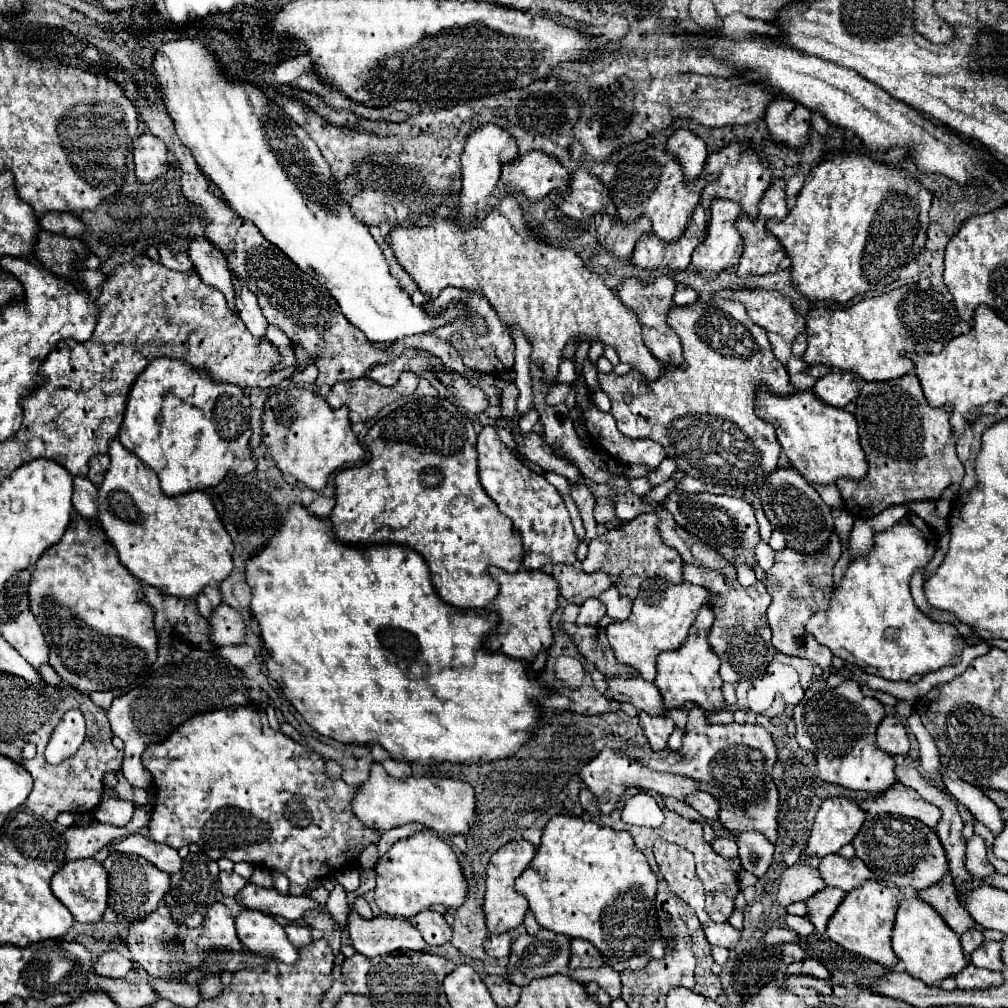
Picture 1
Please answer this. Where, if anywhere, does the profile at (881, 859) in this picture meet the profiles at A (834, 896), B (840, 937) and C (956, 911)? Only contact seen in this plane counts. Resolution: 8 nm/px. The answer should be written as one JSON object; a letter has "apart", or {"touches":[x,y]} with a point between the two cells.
{"A":"apart","B":{"touches":[887,883]},"C":{"touches":[932,885]}}

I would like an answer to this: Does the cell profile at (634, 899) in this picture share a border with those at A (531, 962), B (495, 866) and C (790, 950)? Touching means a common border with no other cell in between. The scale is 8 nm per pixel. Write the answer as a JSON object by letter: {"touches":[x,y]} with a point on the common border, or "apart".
{"A":{"touches":[556,932]},"B":{"touches":[520,875]},"C":"apart"}

